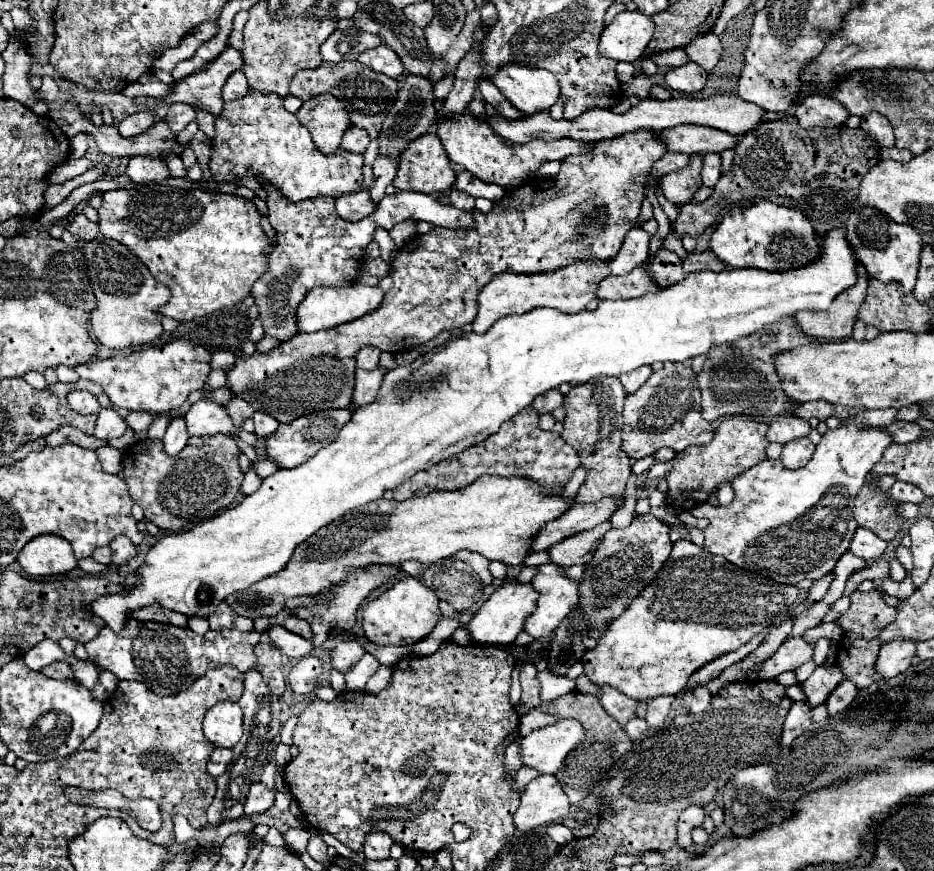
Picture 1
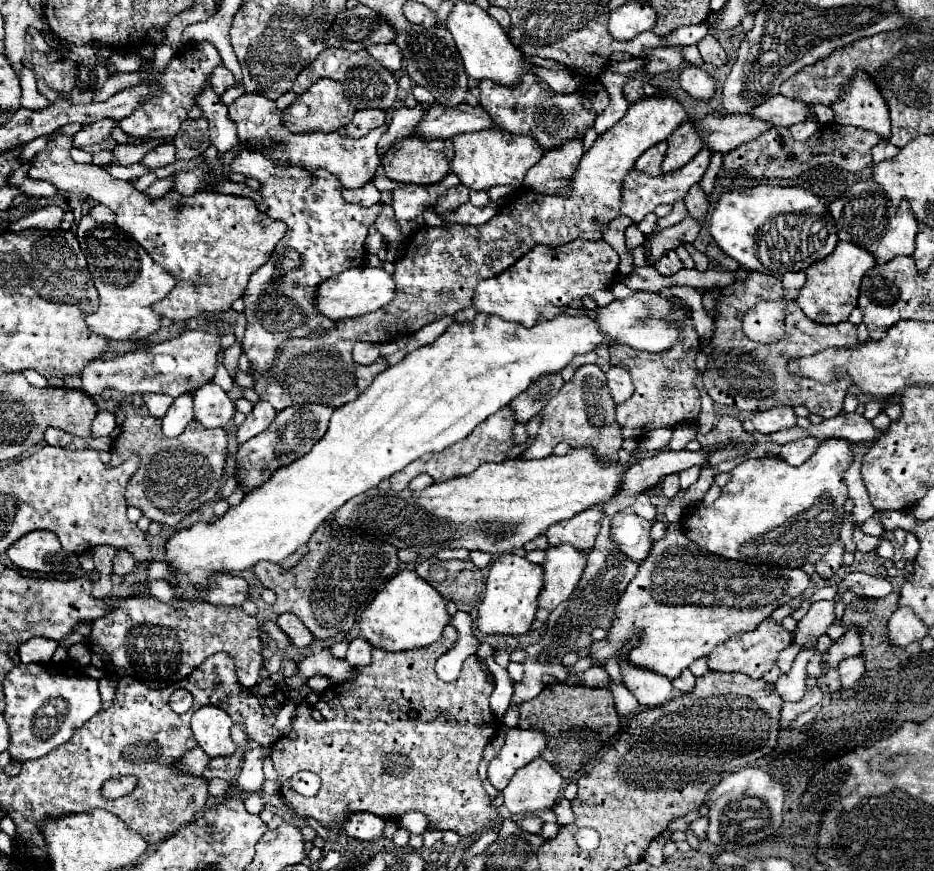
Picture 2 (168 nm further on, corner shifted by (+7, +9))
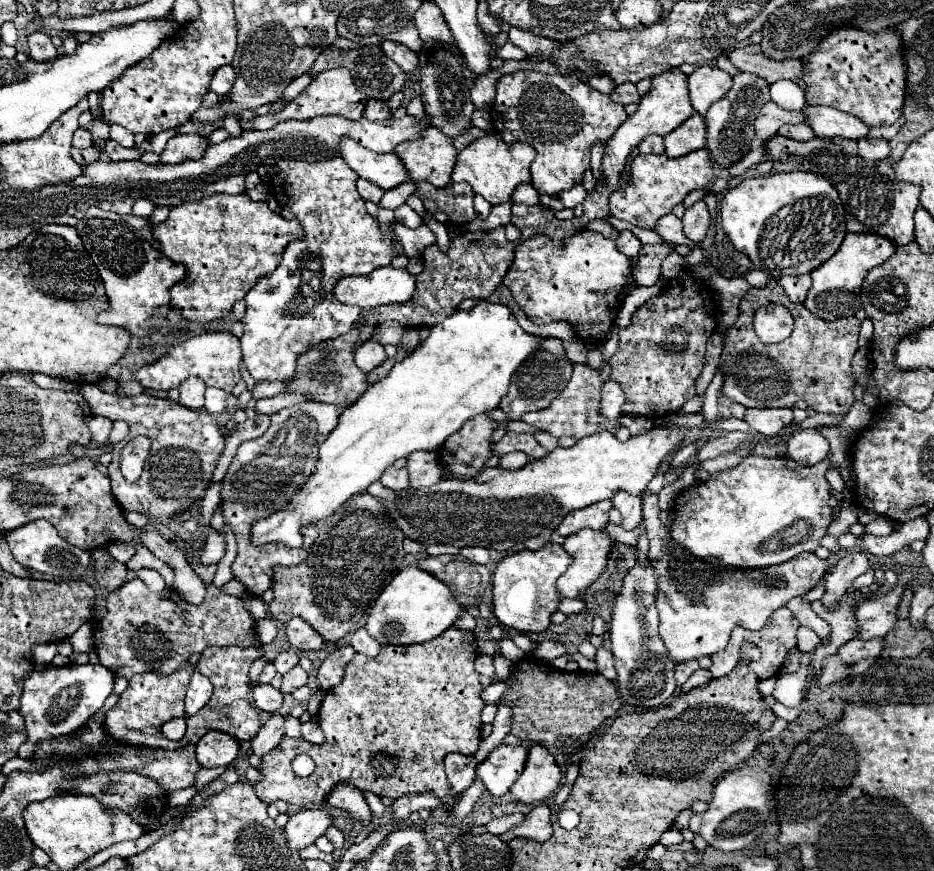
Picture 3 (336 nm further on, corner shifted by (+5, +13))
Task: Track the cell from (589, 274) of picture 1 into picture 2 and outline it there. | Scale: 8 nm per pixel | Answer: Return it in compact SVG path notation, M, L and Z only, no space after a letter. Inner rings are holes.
M573 240L557 248L535 246L531 252L521 256L513 268L501 272L501 276L481 280L473 294L473 306L477 312L497 314L529 328L535 324L539 312L541 316L553 318L573 300L593 294L599 288L609 288L615 280L617 266L619 256L605 240Z

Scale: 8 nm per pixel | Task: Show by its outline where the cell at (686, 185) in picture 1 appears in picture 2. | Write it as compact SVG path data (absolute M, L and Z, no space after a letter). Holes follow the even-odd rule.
M683 122L667 138L667 144L669 144L669 150L667 150L667 156L665 156L663 164L661 164L663 174L669 174L673 170L683 168L683 164L689 162L689 160L693 160L693 156L703 148L701 136L693 128L693 124L687 124L687 122Z

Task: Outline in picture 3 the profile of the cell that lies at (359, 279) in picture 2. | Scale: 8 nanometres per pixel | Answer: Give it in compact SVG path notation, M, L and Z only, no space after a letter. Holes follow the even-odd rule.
M379 268L367 276L347 276L335 286L335 298L343 304L371 310L375 306L403 304L415 294L415 276L399 268Z

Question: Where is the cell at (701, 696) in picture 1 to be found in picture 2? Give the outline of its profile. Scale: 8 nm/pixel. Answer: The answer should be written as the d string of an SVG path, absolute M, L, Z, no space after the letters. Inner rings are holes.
M683 670L679 678L673 680L673 686L679 690L679 692L691 692L693 690L693 684L695 684L695 676L691 674L691 670Z

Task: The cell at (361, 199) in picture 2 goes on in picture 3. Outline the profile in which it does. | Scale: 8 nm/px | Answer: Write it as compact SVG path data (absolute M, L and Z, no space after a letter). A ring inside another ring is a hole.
M359 178L359 180L357 180L357 192L361 194L361 198L363 198L363 200L379 202L385 190L383 190L383 188L379 188L377 184L371 184L371 182L367 182L367 180Z

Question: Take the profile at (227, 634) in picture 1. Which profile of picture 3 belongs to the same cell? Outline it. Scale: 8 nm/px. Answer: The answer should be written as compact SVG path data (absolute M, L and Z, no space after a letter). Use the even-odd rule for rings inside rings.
M139 578L125 582L109 594L107 614L99 620L93 636L99 662L127 680L141 672L171 674L183 660L191 660L195 664L207 646L259 644L255 620L251 620L241 598L209 586L205 600L195 606L181 600L173 588L151 592Z

